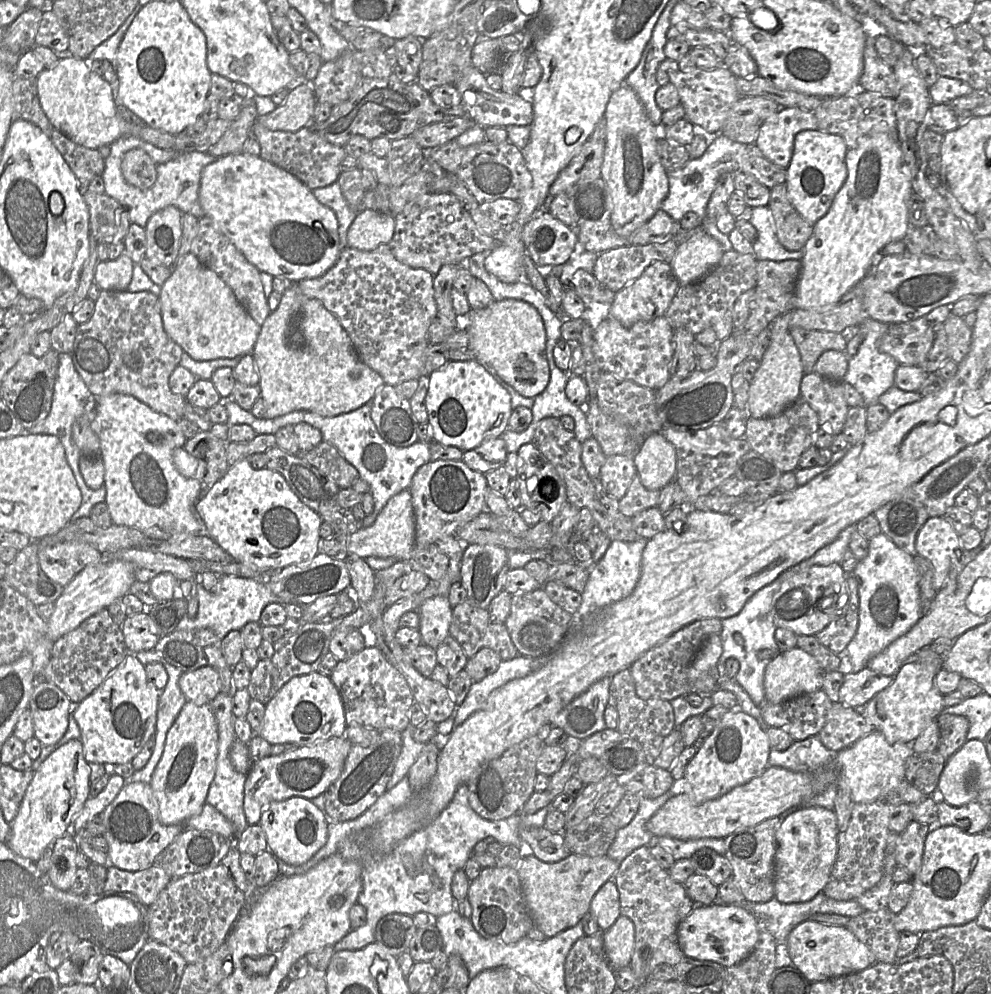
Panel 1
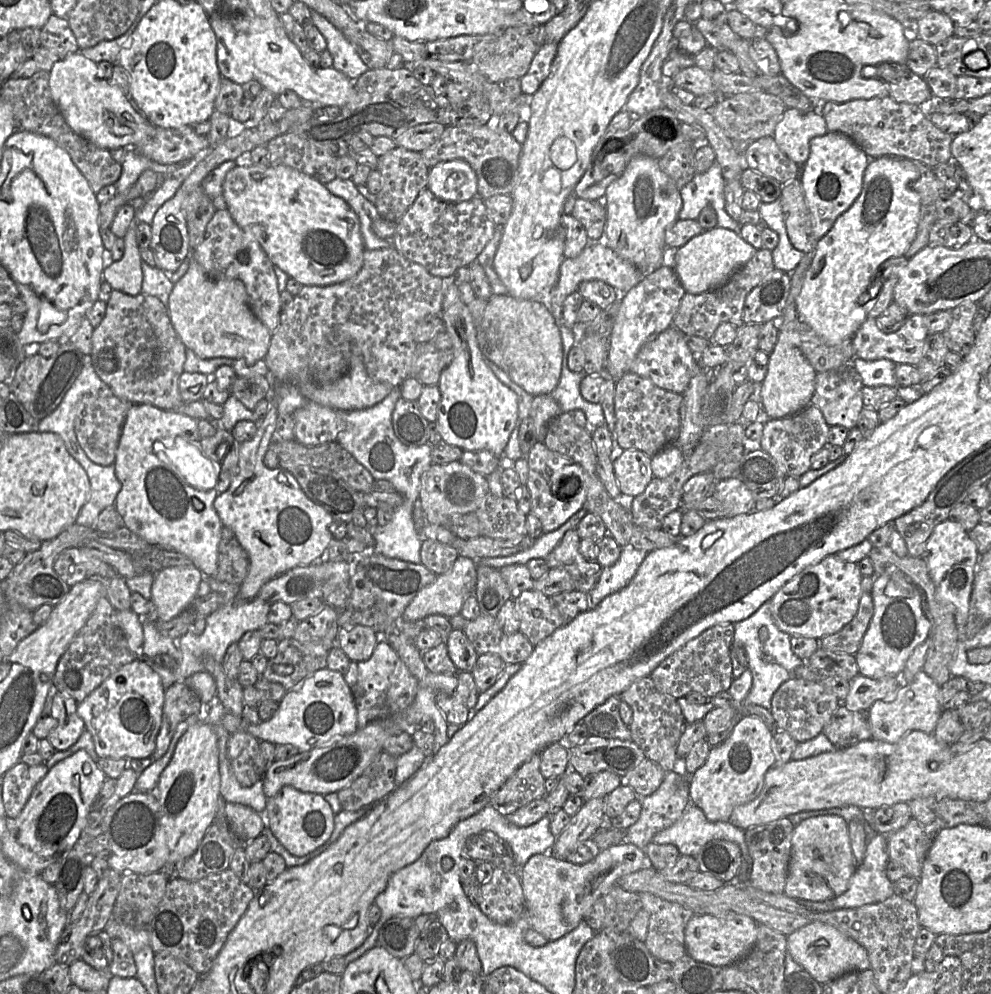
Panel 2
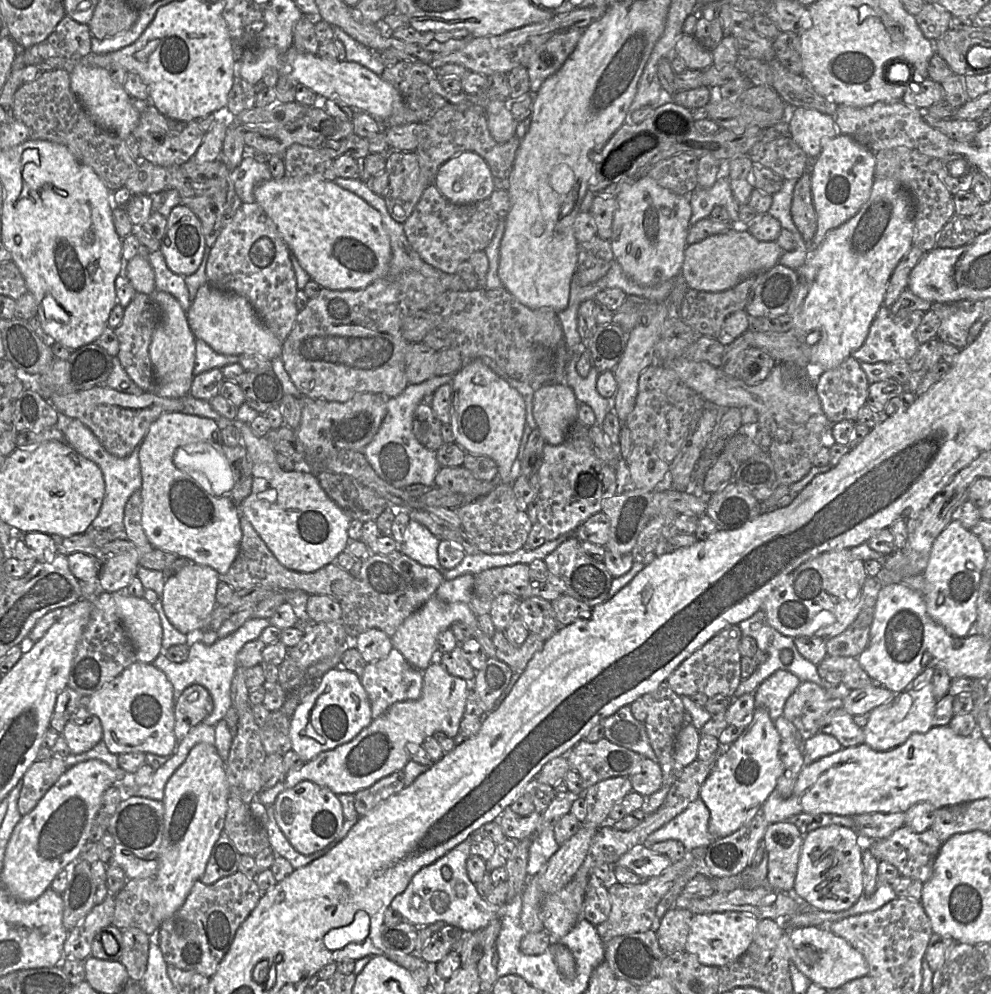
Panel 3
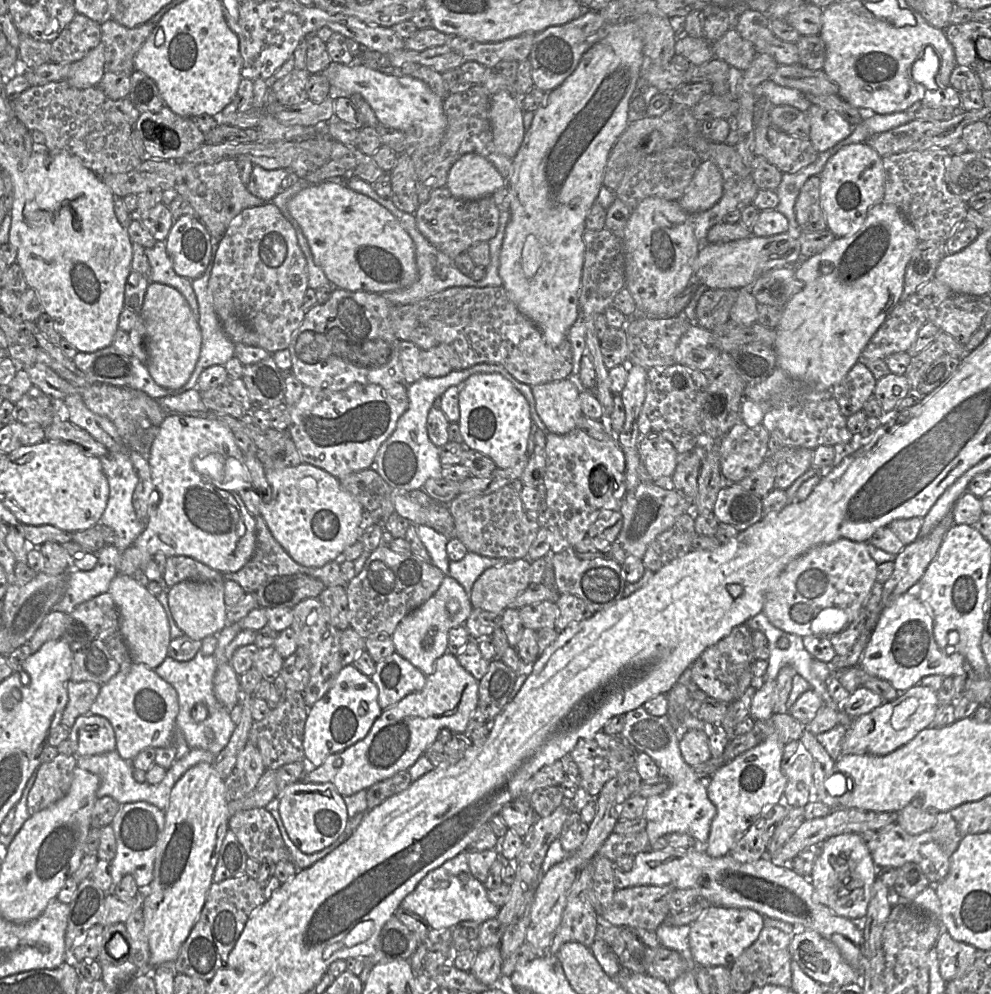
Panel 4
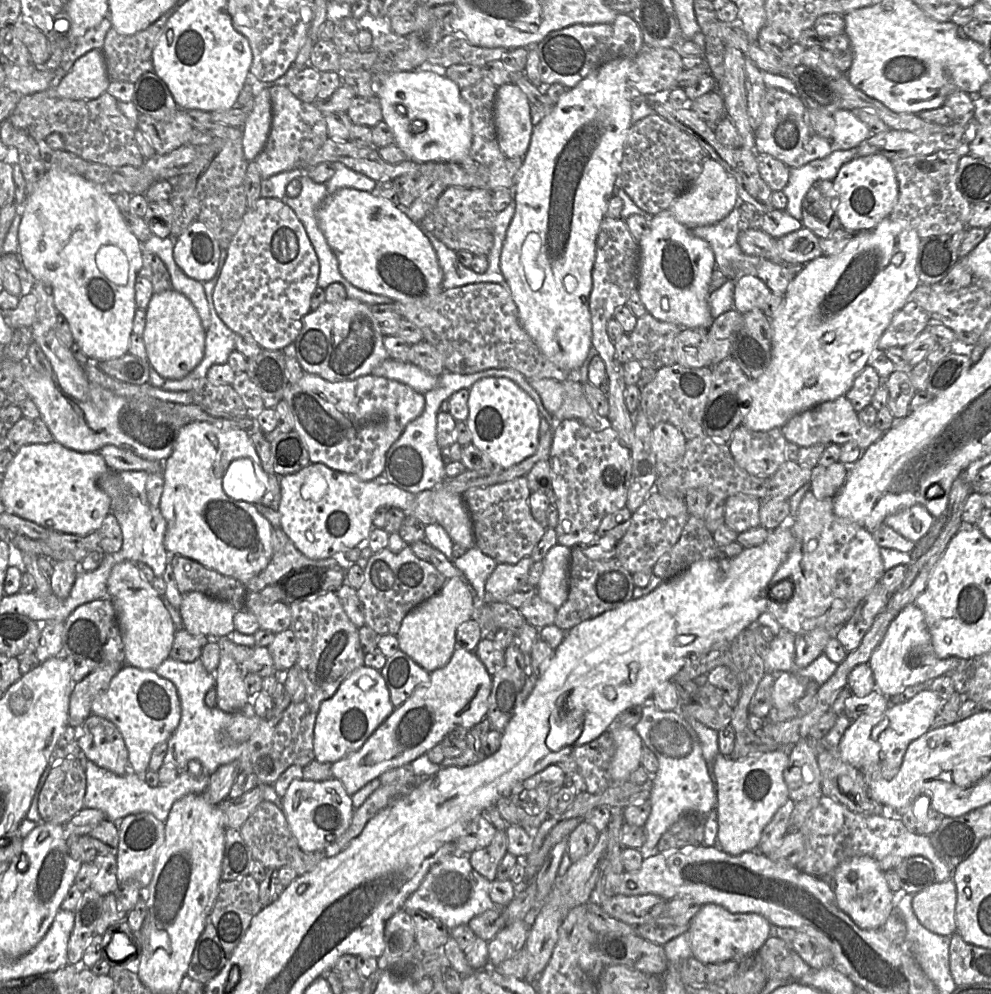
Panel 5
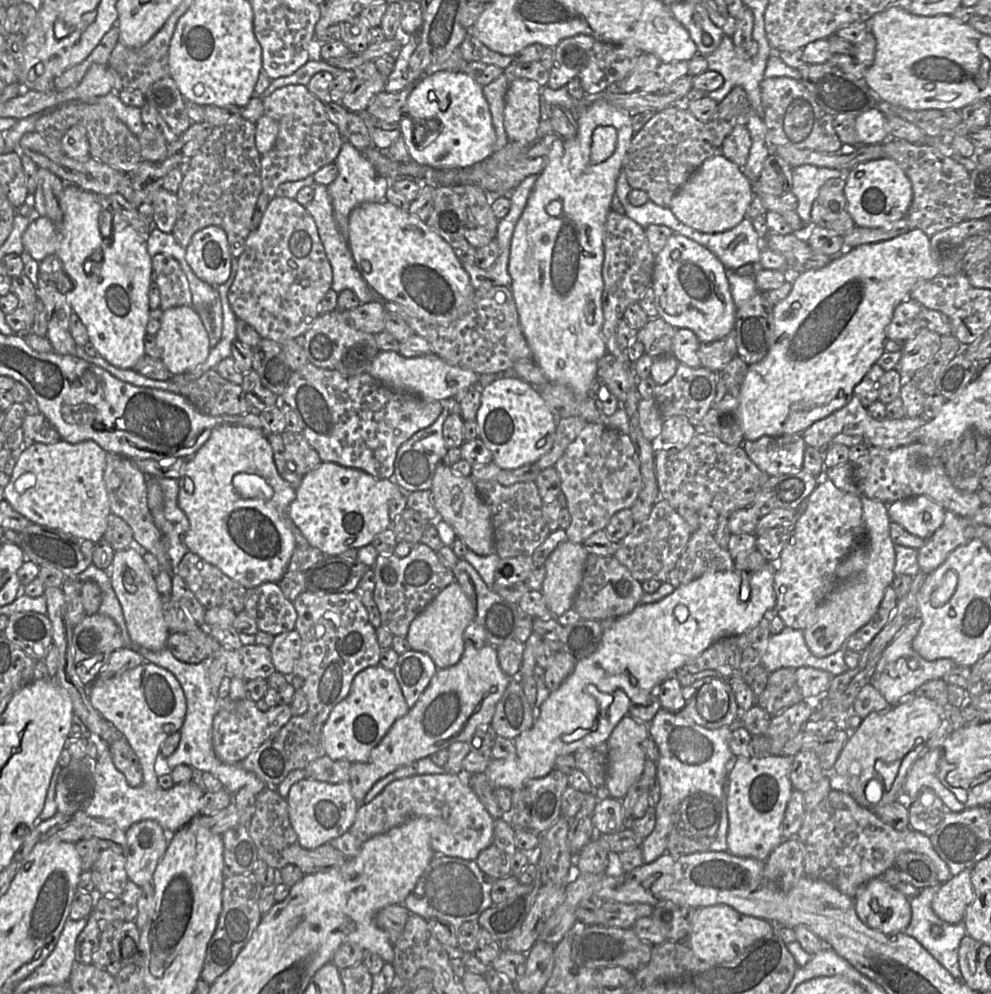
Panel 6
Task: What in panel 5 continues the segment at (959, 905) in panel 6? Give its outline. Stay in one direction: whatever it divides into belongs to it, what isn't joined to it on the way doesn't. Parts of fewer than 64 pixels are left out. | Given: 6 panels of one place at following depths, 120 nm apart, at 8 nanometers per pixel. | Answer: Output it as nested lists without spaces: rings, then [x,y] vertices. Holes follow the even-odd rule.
[[[952,879],[935,882],[913,895],[912,908],[919,922],[938,935],[952,935],[957,931],[955,908],[956,886]]]

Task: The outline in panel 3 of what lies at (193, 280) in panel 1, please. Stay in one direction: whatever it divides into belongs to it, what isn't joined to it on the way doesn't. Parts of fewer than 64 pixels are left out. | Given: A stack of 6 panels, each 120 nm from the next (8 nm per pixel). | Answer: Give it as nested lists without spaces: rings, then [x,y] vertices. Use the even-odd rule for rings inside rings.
[[[206,283],[198,289],[186,316],[195,338],[203,340],[219,354],[247,354],[268,360],[273,360],[281,354],[282,342],[262,322],[249,302],[240,295]]]

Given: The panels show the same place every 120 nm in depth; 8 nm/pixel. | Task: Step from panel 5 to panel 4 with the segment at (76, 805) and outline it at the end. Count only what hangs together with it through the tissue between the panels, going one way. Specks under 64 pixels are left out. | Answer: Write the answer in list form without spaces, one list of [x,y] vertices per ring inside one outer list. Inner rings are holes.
[[[58,754],[53,761],[39,765],[27,799],[30,815],[52,806],[67,794],[77,767],[77,758],[75,755]]]

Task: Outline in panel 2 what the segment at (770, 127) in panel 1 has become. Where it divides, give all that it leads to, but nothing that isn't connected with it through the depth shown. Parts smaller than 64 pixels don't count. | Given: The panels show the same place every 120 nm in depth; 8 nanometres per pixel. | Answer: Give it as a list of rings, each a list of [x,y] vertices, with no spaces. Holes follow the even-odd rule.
[[[787,107],[772,137],[791,160],[802,166],[810,154],[810,141],[827,132],[826,121],[818,109],[803,111]]]

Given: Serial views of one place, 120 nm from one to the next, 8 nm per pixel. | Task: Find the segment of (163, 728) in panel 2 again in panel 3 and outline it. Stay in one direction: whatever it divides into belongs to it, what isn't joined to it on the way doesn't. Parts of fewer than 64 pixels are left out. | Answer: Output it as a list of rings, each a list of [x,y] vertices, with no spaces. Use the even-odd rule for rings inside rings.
[[[190,685],[174,703],[174,734],[179,742],[212,711],[209,692],[201,685]]]

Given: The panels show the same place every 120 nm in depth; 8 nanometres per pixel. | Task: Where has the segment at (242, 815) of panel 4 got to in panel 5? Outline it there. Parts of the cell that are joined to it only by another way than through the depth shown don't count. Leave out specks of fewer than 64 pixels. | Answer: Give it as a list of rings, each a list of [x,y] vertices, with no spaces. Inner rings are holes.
[[[264,799],[252,811],[239,831],[248,845],[253,858],[260,861],[266,868],[279,869],[282,866],[288,866],[294,869],[298,875],[301,875],[314,869],[326,858],[323,850],[311,852],[302,850],[289,829],[282,809]]]

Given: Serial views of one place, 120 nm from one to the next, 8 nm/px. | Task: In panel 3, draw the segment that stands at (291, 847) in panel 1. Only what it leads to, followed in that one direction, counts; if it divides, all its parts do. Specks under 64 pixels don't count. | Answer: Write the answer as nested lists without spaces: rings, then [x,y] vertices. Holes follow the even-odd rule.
[[[308,780],[281,791],[272,806],[280,830],[292,847],[303,855],[313,854],[329,845],[339,834],[345,819],[337,795]]]

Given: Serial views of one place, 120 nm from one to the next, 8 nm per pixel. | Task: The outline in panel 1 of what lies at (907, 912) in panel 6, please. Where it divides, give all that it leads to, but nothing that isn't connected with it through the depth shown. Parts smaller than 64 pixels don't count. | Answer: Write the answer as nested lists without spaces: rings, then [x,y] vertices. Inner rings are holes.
[[[824,807],[800,809],[782,821],[776,832],[774,862],[774,897],[779,902],[806,902],[823,891],[837,858],[839,832],[836,814]]]

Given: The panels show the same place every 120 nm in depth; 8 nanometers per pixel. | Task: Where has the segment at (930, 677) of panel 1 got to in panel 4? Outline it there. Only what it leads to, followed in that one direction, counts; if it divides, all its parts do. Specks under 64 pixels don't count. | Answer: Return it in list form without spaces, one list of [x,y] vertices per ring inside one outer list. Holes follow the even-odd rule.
[[[915,685],[893,701],[884,702],[870,713],[852,720],[842,743],[842,754],[885,756],[906,745],[915,736],[933,725],[939,703],[937,692],[930,687]]]

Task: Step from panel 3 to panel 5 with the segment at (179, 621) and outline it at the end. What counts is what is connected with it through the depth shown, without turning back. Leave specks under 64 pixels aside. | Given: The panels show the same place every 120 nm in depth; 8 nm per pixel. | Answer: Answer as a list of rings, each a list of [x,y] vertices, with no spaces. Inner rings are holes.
[[[192,591],[182,594],[178,611],[183,628],[194,636],[218,639],[235,630],[236,609],[233,605],[205,593]]]

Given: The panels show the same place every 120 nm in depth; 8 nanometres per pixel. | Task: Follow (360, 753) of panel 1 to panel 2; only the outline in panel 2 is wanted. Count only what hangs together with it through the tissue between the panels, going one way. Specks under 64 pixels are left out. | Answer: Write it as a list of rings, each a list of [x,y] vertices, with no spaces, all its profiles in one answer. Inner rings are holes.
[[[379,752],[359,777],[336,792],[342,810],[356,811],[386,797],[397,787],[395,774],[396,757]]]

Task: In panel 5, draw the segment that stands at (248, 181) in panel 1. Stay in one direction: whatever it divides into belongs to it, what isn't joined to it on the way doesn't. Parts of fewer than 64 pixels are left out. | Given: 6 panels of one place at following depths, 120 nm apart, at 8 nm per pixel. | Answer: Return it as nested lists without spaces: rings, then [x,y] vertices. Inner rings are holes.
[[[342,188],[327,196],[317,209],[316,217],[320,230],[337,258],[341,275],[356,288],[414,305],[425,305],[443,291],[443,272],[429,239],[419,223],[413,222],[389,200],[374,193]]]

